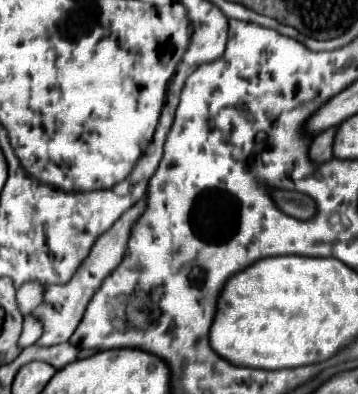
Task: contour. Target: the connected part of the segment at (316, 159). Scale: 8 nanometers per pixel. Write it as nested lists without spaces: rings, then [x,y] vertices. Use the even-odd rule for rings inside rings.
[[[328,128],[324,130],[322,134],[318,134],[316,138],[312,138],[312,144],[310,144],[310,160],[314,164],[322,164],[322,162],[328,162],[332,160],[332,142],[334,142],[334,132],[336,128]]]

